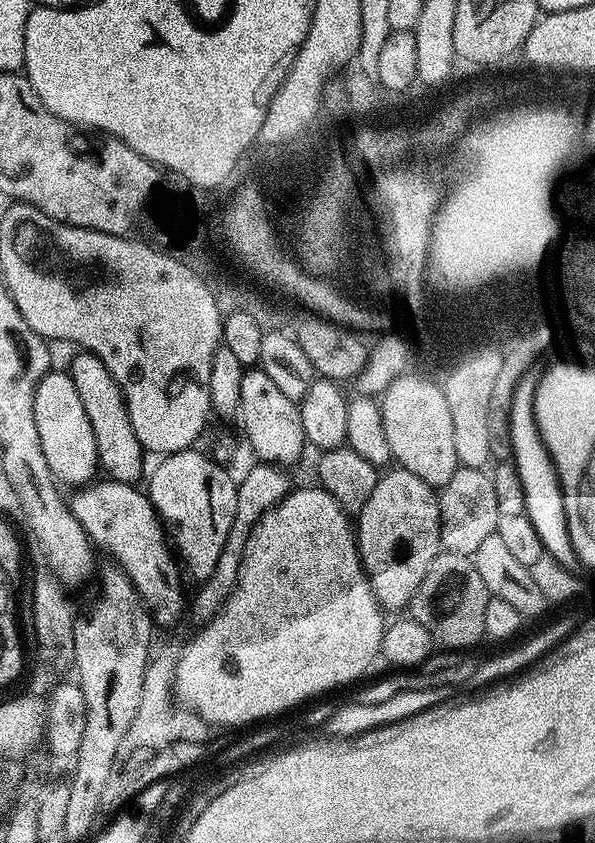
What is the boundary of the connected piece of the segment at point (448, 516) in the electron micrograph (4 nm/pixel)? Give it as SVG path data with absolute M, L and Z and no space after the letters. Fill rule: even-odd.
M461 466L446 482L446 486L439 489L438 499L440 501L440 547L443 551L462 554L463 556L473 556L482 546L482 541L496 535L498 518L501 516L498 510L498 498L494 495L494 482L491 475L482 468L466 468Z

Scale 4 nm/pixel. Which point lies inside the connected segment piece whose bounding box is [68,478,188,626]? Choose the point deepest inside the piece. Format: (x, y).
(121, 520)

